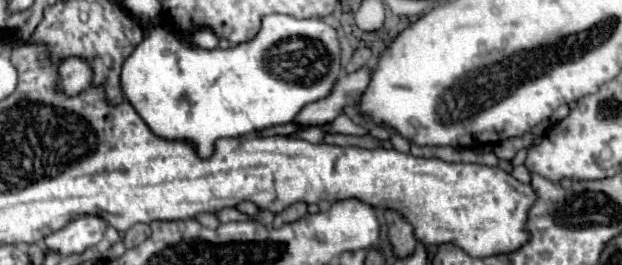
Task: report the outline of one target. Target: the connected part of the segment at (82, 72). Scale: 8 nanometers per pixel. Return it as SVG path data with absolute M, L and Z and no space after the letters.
M66 58L60 64L60 90L76 96L92 84L92 66L86 58Z

